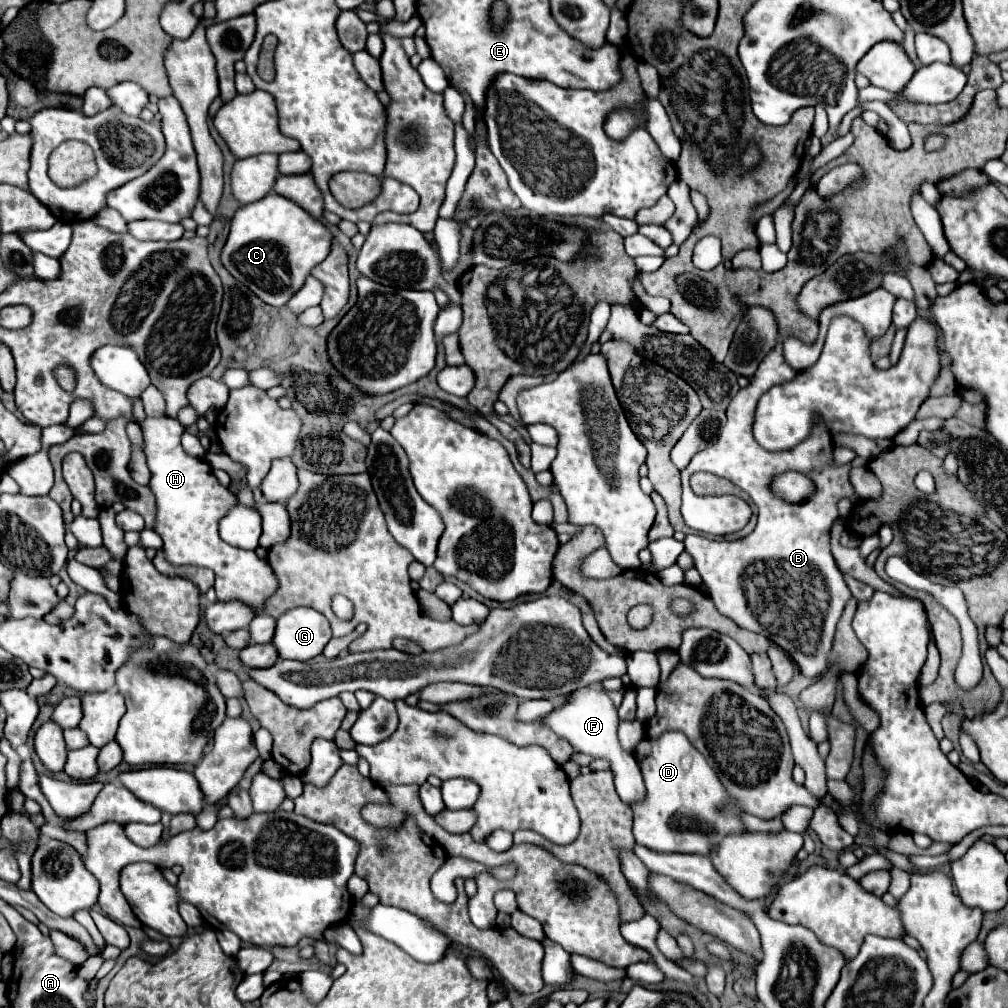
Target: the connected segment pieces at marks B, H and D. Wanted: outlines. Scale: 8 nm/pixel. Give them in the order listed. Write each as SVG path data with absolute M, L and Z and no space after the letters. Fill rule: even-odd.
M775 346L761 360L761 364L759 364L755 376L751 378L749 386L741 388L737 392L737 396L733 396L733 400L727 408L727 424L725 424L723 434L719 436L717 444L695 454L693 460L689 462L689 466L681 472L681 506L683 506L683 482L689 482L691 474L695 474L699 470L705 470L705 472L711 472L715 476L731 480L733 484L737 484L741 490L745 490L751 496L751 500L759 508L759 520L757 520L755 530L749 536L745 536L741 540L733 540L733 542L725 542L725 540L717 542L717 540L709 540L709 538L701 538L700 535L690 534L685 537L685 552L689 552L689 556L693 558L693 564L699 570L703 584L709 588L711 600L715 602L717 610L723 616L731 618L741 628L763 634L767 640L775 642L781 650L785 650L791 656L791 660L799 668L799 674L807 676L807 678L817 678L827 670L827 658L829 658L829 652L831 652L835 626L837 626L837 620L839 620L839 616L845 608L845 602L851 598L851 592L849 592L849 588L843 580L843 574L839 572L839 568L837 568L837 564L831 556L831 550L829 550L829 530L831 530L831 524L835 522L835 518L839 518L837 506L835 506L837 500L843 498L843 496L849 496L853 502L857 502L857 496L855 496L851 482L849 482L849 468L851 466L865 466L867 460L857 456L847 466L833 466L833 440L831 440L829 428L825 426L825 422L821 418L815 418L815 424L813 424L809 438L805 438L803 442L799 442L791 450L769 452L769 450L765 450L757 444L757 440L753 436L753 418L755 418L755 406L757 406L759 396L765 394L773 384L791 382L795 376L797 376L797 372L789 364L785 364L785 360L783 360L781 346ZM787 470L797 470L797 472L809 474L815 480L817 494L809 502L789 504L789 502L783 502L783 500L773 496L771 478L775 474L787 472Z
M145 418L143 430L143 452L151 470L149 488L157 498L157 522L153 530L163 538L163 554L169 564L175 566L201 566L211 568L217 576L217 600L241 600L249 608L261 612L265 608L265 596L277 590L277 578L269 564L257 558L251 550L233 548L219 538L217 522L237 504L233 492L223 488L207 460L189 456L181 448L181 434L185 432L177 420L171 418Z
M665 732L657 740L645 738L635 754L647 788L645 800L631 806L635 814L633 836L637 844L653 848L655 852L709 854L725 834L743 830L737 818L739 808L729 804L729 796L715 770L681 732Z

